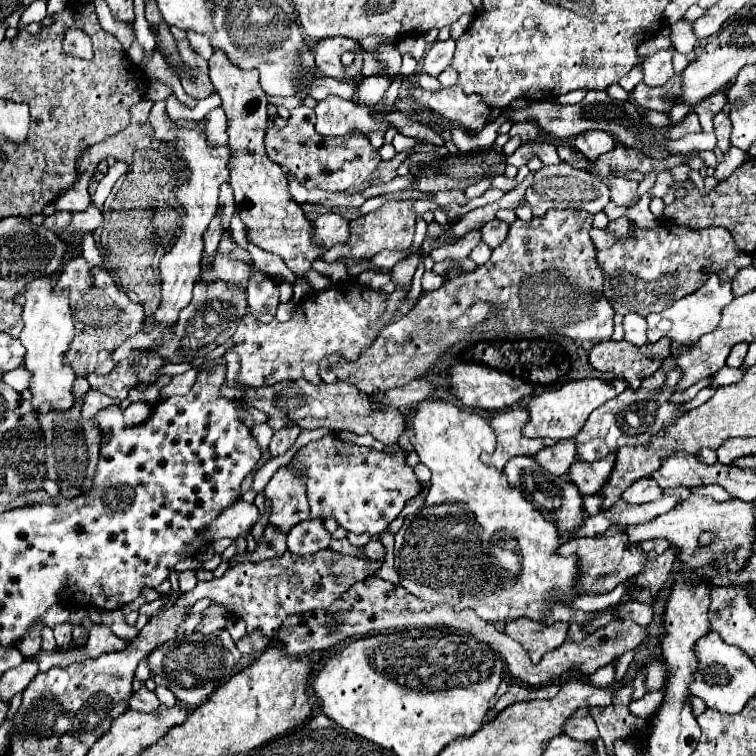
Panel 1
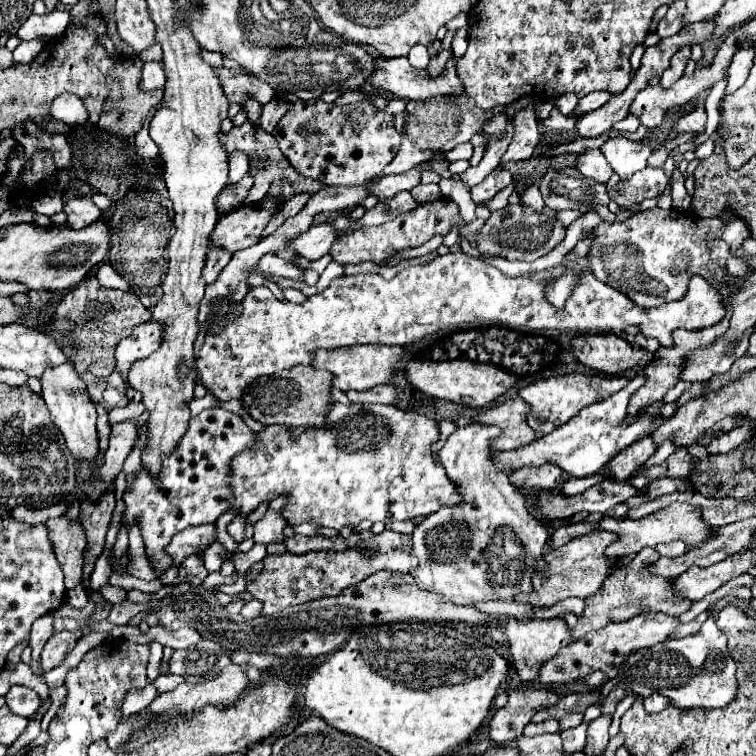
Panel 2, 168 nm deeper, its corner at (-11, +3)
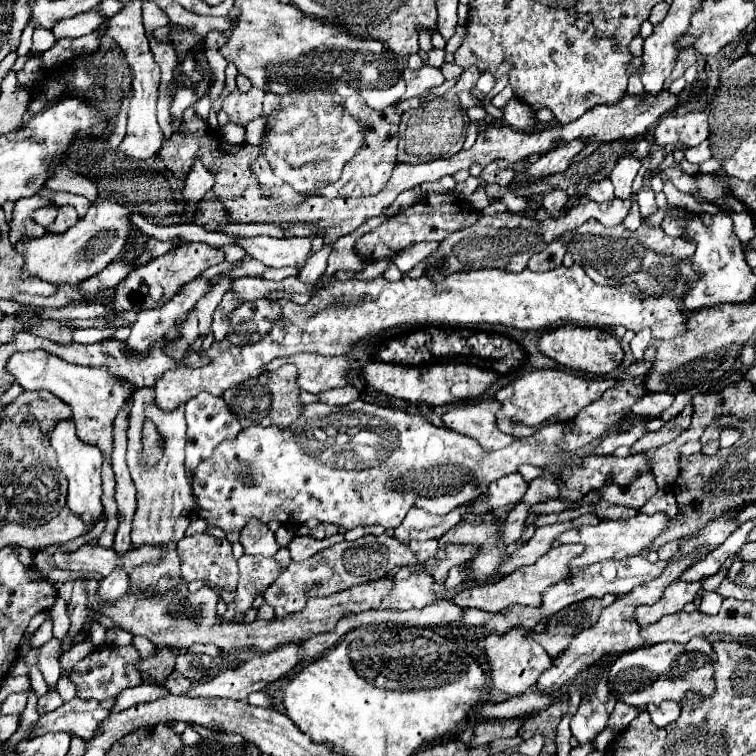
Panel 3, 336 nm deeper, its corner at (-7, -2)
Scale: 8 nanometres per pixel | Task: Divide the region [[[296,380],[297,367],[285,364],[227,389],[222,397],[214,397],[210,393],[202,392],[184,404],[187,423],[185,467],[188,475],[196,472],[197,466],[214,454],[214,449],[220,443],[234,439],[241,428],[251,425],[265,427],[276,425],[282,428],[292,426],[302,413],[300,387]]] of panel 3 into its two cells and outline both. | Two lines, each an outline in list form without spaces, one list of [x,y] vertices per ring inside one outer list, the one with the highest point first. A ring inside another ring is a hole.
[[[285,364],[227,389],[223,392],[222,398],[226,401],[228,409],[239,419],[241,428],[251,427],[251,425],[265,427],[276,425],[286,428],[292,426],[302,413],[302,402],[299,399],[300,387],[296,380],[297,367]]]
[[[202,392],[196,397],[192,397],[187,404],[184,404],[184,408],[187,423],[185,467],[190,475],[196,472],[197,466],[214,454],[214,449],[220,443],[234,439],[241,431],[241,424],[233,412],[228,409],[226,401],[222,397],[214,397],[210,393]]]

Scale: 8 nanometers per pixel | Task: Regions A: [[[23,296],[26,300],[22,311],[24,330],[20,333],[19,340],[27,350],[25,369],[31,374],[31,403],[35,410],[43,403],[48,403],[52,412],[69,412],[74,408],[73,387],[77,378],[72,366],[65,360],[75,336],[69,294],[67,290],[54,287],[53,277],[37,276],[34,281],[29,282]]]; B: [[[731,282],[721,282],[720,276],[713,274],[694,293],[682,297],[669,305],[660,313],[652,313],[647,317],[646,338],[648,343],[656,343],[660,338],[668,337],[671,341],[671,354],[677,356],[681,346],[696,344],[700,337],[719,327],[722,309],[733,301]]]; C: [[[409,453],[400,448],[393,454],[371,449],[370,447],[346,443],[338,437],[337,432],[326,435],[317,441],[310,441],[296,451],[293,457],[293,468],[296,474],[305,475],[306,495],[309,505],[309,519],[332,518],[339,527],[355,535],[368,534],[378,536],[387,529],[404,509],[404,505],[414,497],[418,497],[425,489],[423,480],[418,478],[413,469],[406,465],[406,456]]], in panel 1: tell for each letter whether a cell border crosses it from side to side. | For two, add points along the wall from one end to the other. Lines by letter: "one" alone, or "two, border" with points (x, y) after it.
A: one
B: one
C: one

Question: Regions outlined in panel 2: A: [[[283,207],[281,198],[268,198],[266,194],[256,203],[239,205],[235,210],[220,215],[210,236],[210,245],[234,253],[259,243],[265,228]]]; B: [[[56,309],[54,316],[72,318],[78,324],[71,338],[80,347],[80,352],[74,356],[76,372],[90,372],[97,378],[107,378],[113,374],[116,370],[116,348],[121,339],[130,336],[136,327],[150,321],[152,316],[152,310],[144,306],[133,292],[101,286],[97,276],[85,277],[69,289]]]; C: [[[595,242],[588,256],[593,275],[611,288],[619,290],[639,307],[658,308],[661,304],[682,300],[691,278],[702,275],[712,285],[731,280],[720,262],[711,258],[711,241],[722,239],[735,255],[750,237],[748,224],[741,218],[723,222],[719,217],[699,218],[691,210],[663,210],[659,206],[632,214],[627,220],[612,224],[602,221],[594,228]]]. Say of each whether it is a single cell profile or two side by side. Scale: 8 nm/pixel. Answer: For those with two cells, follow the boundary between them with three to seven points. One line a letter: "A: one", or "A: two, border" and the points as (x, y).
A: one
B: one
C: one

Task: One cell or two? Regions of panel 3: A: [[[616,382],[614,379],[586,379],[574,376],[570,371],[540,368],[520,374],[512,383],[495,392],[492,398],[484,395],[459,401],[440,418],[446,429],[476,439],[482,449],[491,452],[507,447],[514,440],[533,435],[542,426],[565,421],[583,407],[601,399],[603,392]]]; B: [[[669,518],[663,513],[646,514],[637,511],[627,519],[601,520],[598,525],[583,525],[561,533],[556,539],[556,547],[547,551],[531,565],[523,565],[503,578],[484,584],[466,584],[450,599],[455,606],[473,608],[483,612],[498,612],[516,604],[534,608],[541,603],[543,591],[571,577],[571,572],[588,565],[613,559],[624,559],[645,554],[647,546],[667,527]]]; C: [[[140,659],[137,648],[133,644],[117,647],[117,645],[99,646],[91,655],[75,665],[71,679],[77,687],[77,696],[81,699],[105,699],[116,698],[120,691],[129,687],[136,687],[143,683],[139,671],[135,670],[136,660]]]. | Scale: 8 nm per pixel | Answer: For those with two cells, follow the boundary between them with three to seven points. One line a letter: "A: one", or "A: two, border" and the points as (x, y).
A: two, border (492, 398), (499, 404), (499, 409), (494, 415), (495, 425), (514, 439)
B: two, border (557, 545), (559, 543), (579, 543), (583, 547), (583, 550), (567, 564), (570, 572)
C: one

